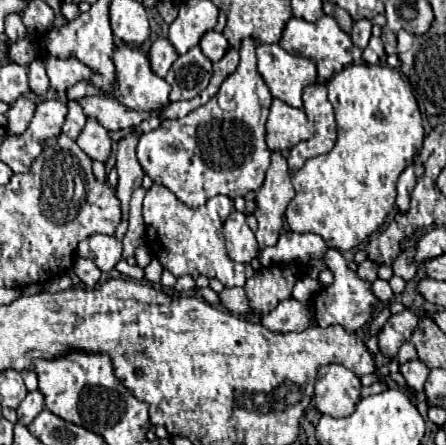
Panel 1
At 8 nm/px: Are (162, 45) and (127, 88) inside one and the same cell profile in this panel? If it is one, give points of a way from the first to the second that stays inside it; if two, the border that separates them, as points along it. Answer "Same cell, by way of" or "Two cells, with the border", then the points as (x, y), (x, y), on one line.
Two cells, with the border (148, 45), (148, 56), (150, 59), (150, 66), (152, 67), (154, 74), (157, 74), (158, 76), (160, 76), (160, 78), (165, 78)

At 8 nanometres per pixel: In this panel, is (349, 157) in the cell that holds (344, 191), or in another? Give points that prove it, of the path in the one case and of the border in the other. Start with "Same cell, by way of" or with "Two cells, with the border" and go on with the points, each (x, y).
Same cell, by way of (351, 176)

